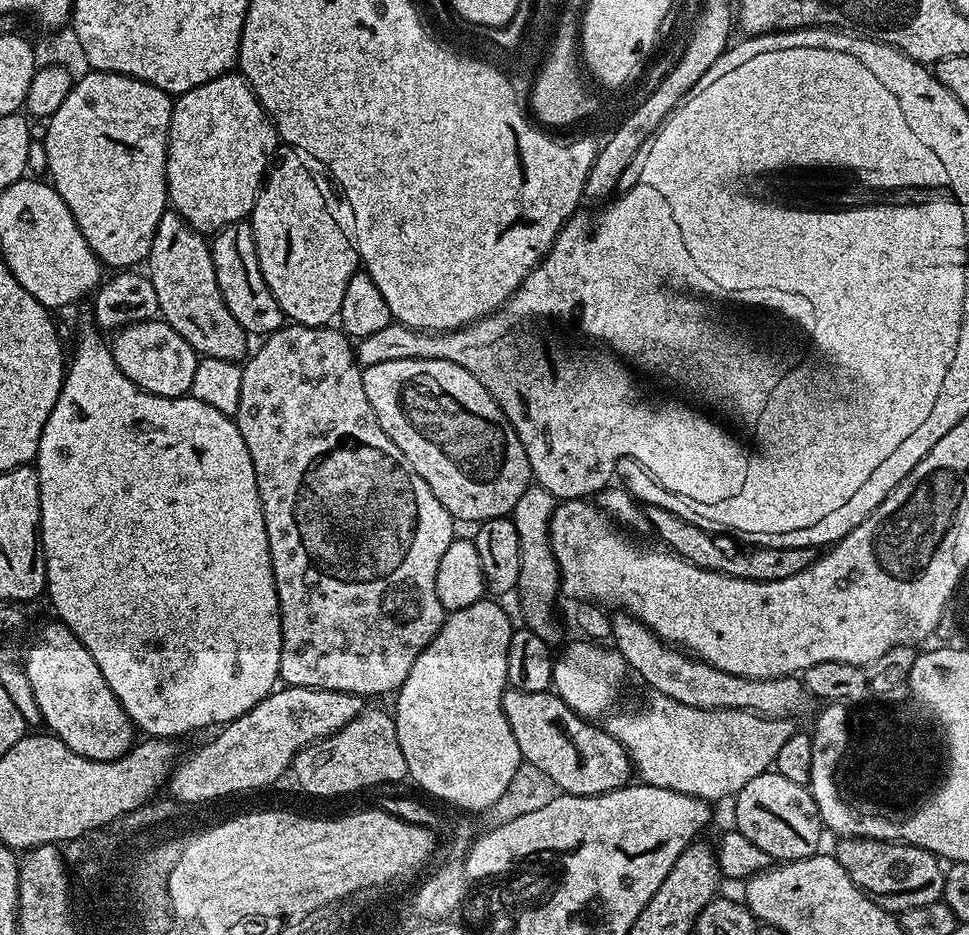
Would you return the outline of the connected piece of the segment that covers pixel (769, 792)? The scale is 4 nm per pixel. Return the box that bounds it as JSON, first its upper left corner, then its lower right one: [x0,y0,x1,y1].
[735,770,824,863]

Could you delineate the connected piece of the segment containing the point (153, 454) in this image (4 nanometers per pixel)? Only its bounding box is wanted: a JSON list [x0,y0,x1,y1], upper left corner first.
[34,322,282,738]

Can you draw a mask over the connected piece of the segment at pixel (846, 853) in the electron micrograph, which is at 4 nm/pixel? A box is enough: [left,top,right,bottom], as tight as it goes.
[834,836,945,914]

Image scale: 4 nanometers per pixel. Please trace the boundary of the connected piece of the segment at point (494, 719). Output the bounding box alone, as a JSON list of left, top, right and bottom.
[394,598,522,814]

